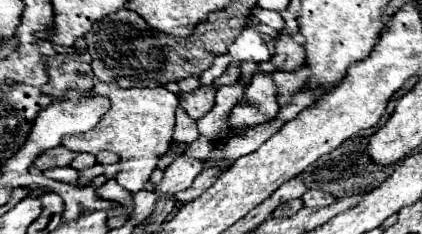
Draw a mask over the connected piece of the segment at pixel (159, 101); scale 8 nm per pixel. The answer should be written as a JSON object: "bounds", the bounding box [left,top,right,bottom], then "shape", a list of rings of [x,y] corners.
{"bounds":[62,83,178,193],"shape":[[[98,83],[94,87],[98,95],[104,95],[110,99],[110,111],[100,119],[100,123],[90,129],[88,133],[80,135],[68,135],[62,139],[62,145],[70,151],[86,151],[86,153],[98,153],[98,151],[112,151],[120,157],[120,171],[116,175],[116,181],[128,189],[130,193],[136,193],[144,189],[144,185],[150,179],[150,175],[156,168],[158,157],[166,153],[172,141],[172,129],[174,129],[174,111],[178,107],[178,97],[164,87],[154,89],[122,89],[118,85],[110,83]]]}

